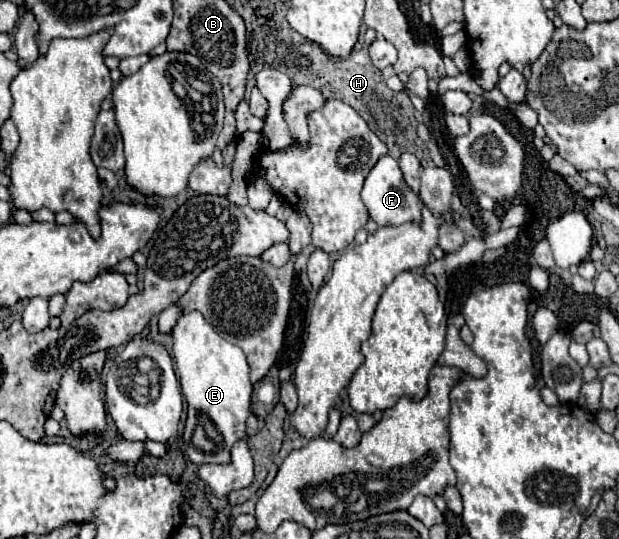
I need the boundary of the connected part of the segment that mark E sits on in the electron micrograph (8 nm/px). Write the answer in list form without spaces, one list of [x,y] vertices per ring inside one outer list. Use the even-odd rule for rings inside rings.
[[[189,312],[183,314],[173,328],[173,356],[177,378],[189,406],[183,432],[183,442],[187,446],[185,456],[197,466],[229,464],[231,448],[247,436],[245,420],[251,412],[253,384],[243,350],[223,340],[201,312]]]

